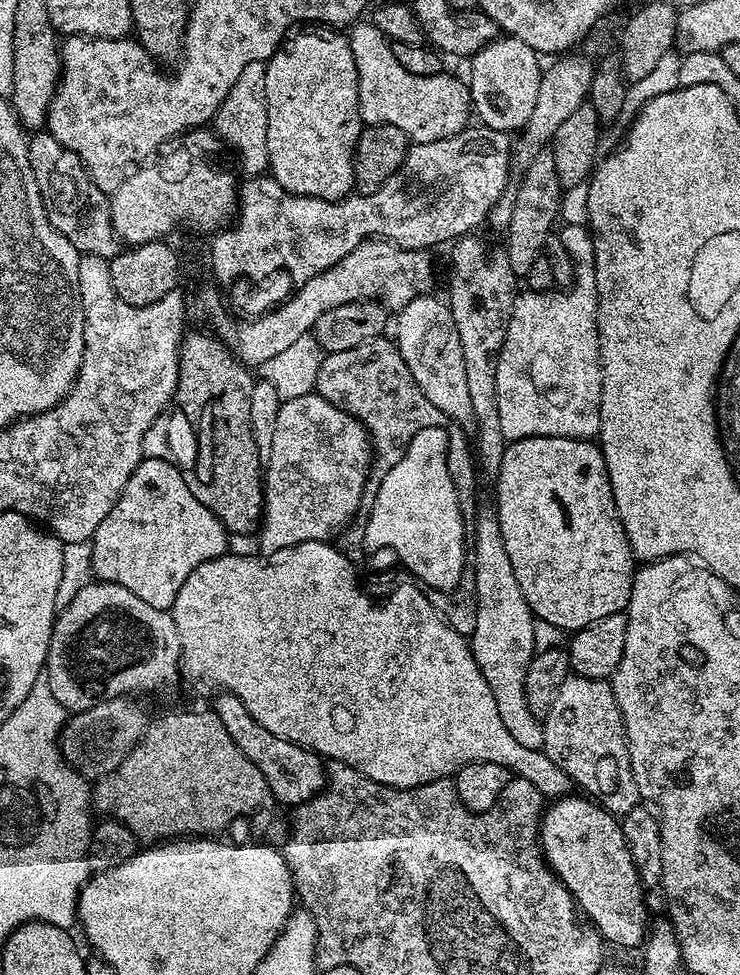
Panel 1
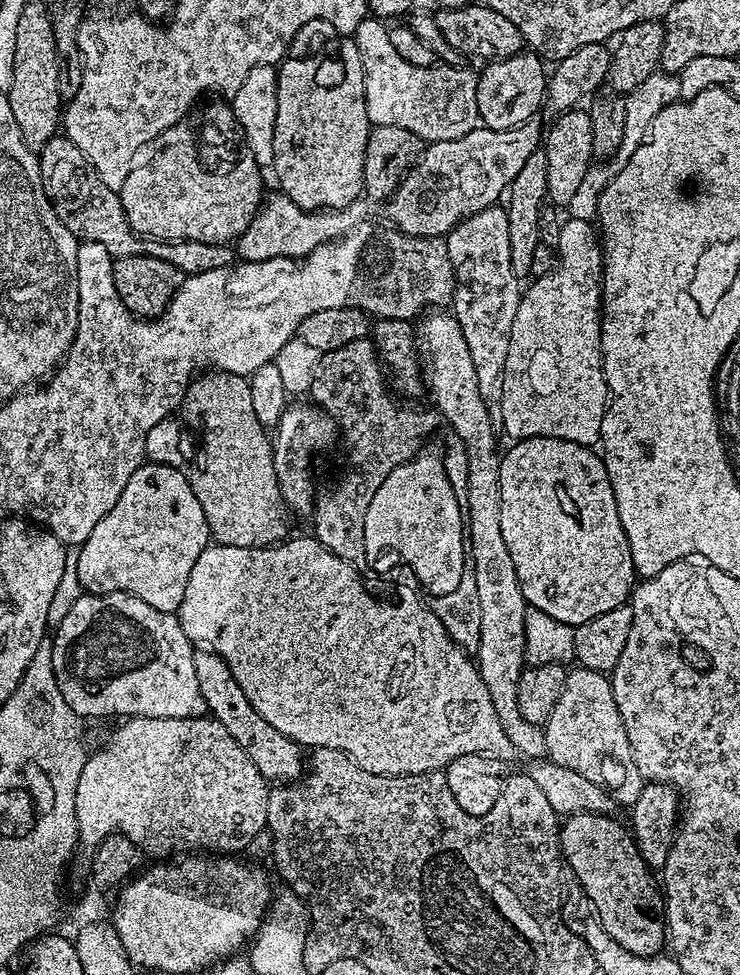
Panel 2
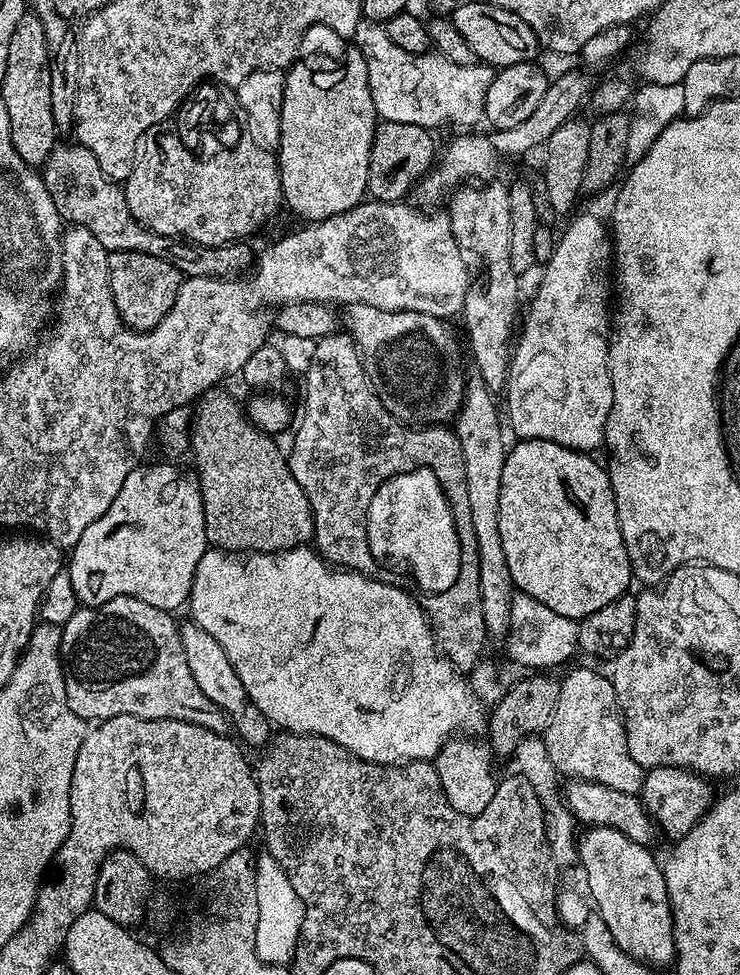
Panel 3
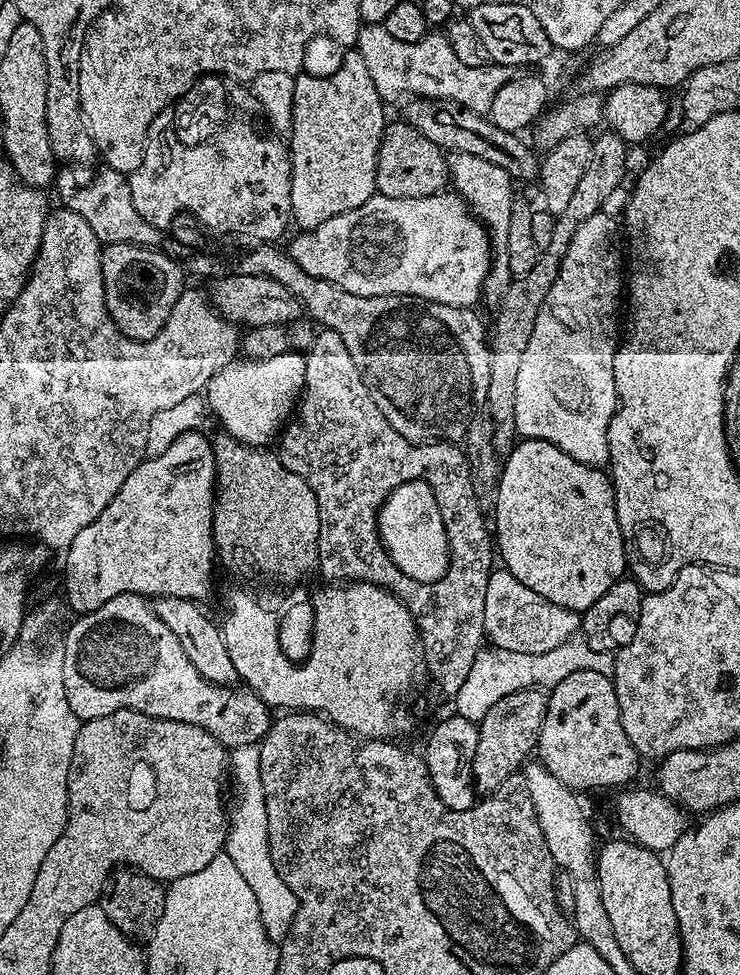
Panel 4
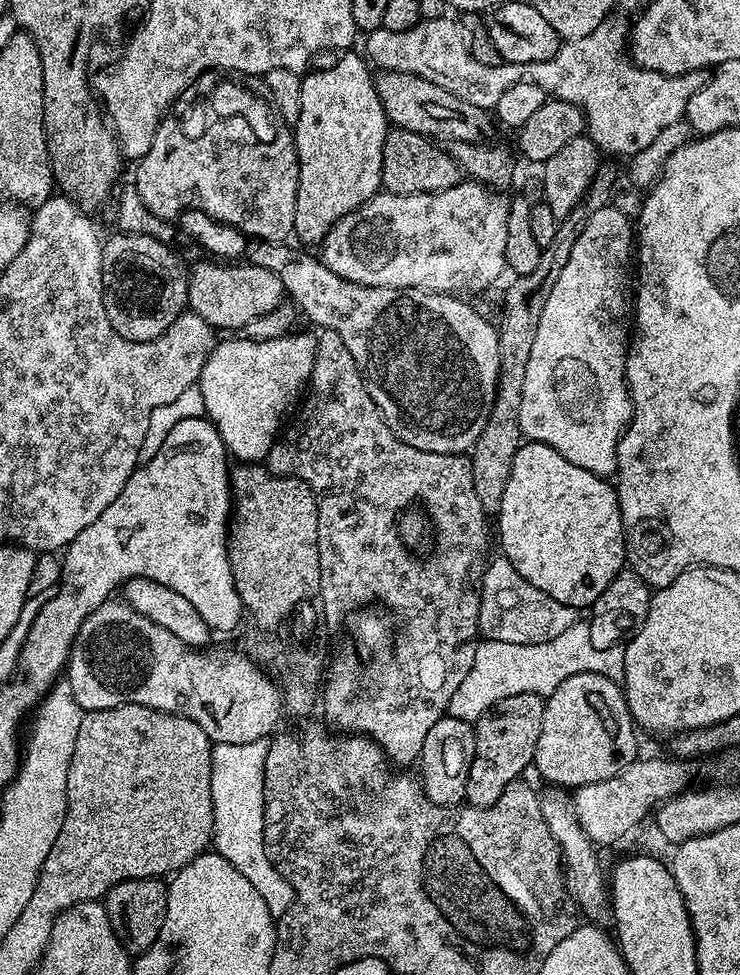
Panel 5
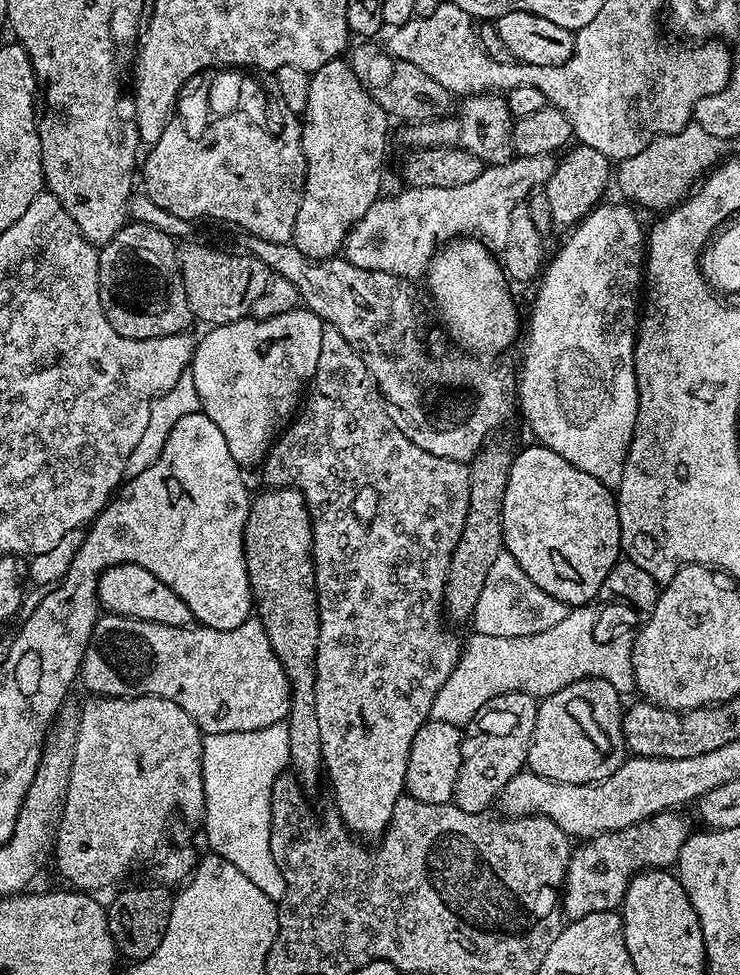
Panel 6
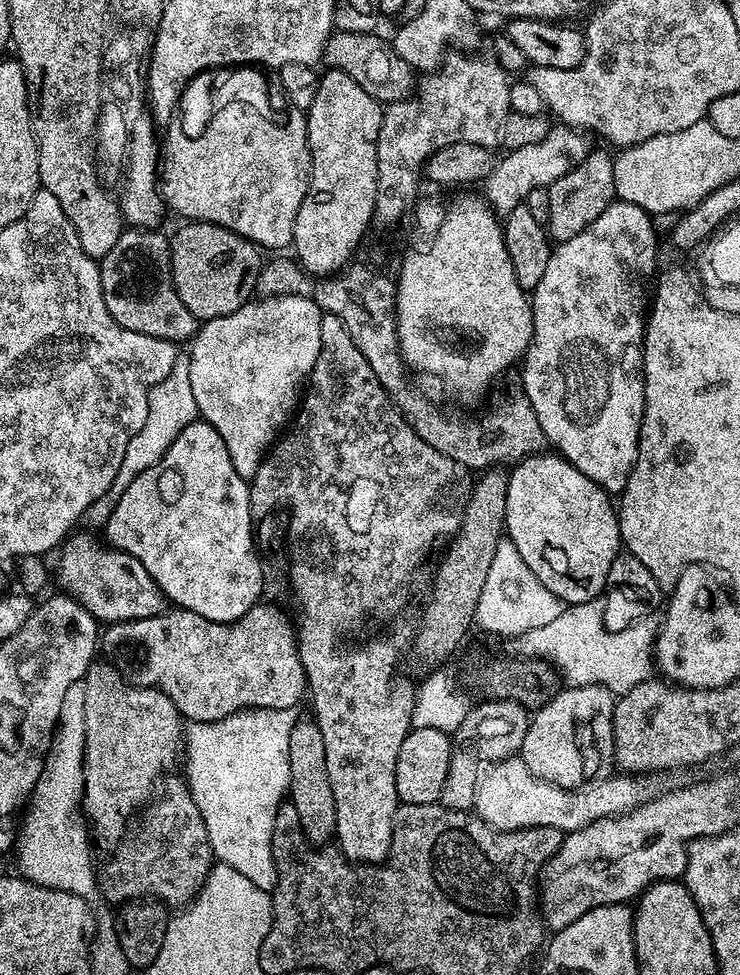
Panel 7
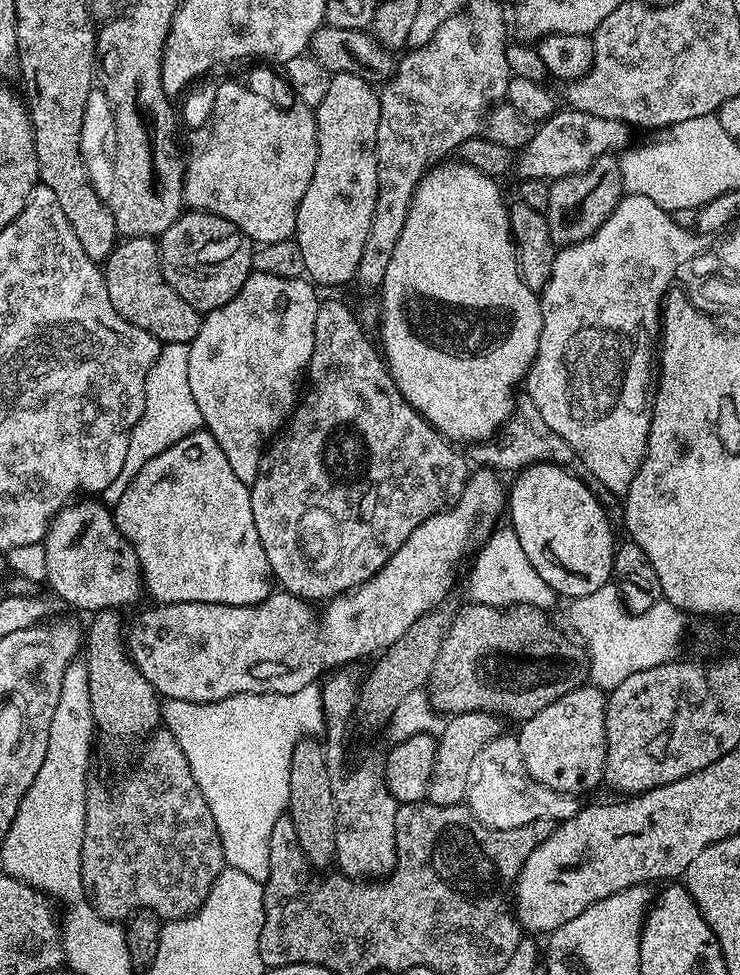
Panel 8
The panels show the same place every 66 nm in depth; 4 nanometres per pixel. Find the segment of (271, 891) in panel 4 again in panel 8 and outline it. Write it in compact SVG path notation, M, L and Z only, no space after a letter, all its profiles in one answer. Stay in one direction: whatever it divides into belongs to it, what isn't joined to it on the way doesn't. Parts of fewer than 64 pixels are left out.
M314 682L310 686L302 686L302 690L294 694L238 694L216 704L191 704L185 700L165 699L160 706L160 718L163 727L174 734L178 746L182 746L182 754L186 754L186 762L190 762L190 774L194 774L194 782L198 782L198 790L202 790L202 798L206 798L206 806L210 806L210 814L214 814L214 826L218 826L218 834L224 851L224 862L227 867L242 870L242 874L254 878L264 885L270 874L270 834L274 830L274 822L288 811L290 798L290 754L294 754L294 746L305 738L316 738L324 731L324 707L322 706L321 685Z

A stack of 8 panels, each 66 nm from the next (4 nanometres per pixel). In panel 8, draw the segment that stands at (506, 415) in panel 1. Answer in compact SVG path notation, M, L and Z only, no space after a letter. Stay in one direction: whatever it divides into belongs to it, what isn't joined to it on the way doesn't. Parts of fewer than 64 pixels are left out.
M629 192L621 196L618 206L614 206L614 214L610 214L610 218L606 218L606 222L598 226L593 236L583 240L581 244L569 244L557 251L550 282L546 282L543 292L539 293L542 334L538 342L536 357L526 377L526 385L528 384L526 395L534 402L534 406L538 406L543 420L554 429L554 434L559 434L561 438L566 438L566 442L570 442L570 446L576 451L577 461L588 467L587 475L598 478L602 486L606 486L611 492L617 494L627 492L646 454L648 431L652 421L650 397L654 392L654 349L657 347L660 335L660 318L664 298L673 287L672 279L675 278L680 264L686 263L700 248L701 237L695 231L687 232L676 220L679 219L673 213L662 211L655 202L650 202L650 198L642 198L642 194Z

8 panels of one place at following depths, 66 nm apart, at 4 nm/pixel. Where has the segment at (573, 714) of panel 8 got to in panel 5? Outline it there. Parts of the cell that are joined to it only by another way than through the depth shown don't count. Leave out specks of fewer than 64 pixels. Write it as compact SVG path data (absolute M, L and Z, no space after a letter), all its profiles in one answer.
M574 674L545 699L534 768L540 771L542 779L552 783L549 785L564 790L602 782L614 778L614 774L637 759L636 735L624 689L619 683L600 674Z

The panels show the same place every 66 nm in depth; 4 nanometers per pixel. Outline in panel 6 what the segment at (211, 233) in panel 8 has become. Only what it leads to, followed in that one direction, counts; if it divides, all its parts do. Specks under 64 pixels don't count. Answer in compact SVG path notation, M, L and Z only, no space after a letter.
M183 244L178 248L180 273L186 286L186 302L193 317L204 326L229 324L245 319L267 288L270 270L257 256L227 252L212 244Z

